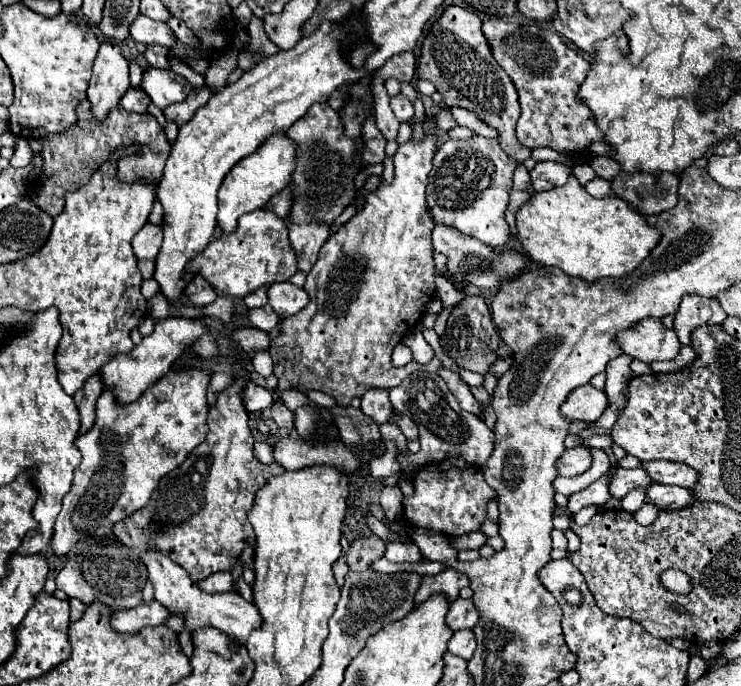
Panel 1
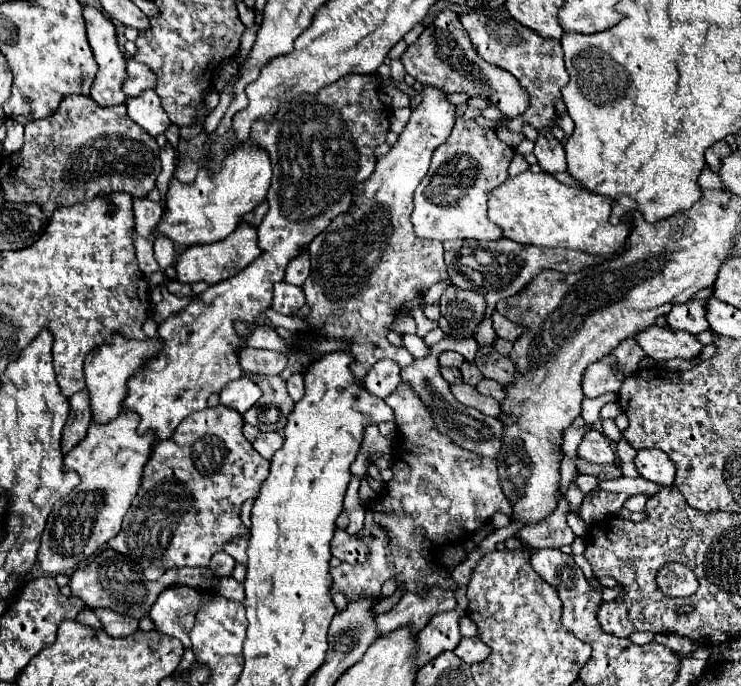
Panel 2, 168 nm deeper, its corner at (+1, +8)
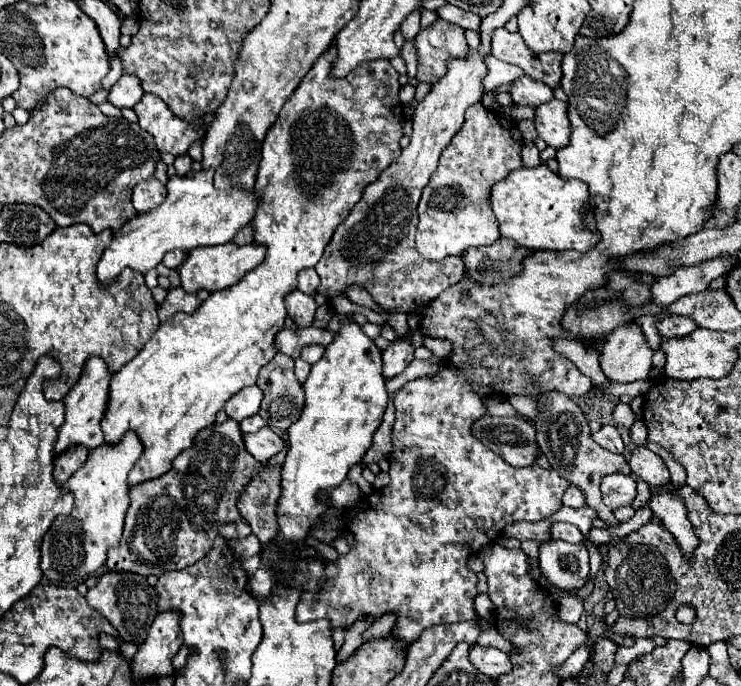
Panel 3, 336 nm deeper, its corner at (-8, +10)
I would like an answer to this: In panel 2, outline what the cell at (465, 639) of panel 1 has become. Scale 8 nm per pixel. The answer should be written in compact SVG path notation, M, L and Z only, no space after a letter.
M467 636L461 638L461 642L457 644L457 648L453 652L467 664L481 662L489 656L489 648L479 638L467 638Z

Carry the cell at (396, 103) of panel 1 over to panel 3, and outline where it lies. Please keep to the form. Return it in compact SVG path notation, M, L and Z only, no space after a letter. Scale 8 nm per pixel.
M406 40L404 42L400 56L404 58L404 62L408 66L408 76L414 78L416 76L416 48L414 48L414 40Z

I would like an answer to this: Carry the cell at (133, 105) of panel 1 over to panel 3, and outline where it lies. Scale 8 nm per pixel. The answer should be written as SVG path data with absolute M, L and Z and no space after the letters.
M144 94L142 100L134 106L134 112L138 116L140 128L152 134L160 152L168 152L172 156L186 154L188 148L204 136L202 128L176 116L168 104L154 94Z

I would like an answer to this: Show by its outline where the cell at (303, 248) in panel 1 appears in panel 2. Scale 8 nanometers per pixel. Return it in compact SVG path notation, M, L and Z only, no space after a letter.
M301 250L295 258L291 258L291 262L287 264L285 270L285 282L295 284L295 286L303 286L305 278L309 276L309 252Z

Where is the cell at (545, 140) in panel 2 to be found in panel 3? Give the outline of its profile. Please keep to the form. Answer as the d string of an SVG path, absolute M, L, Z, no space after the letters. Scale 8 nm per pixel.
M552 98L550 102L544 102L536 108L536 130L538 136L556 150L568 144L570 138L570 124L568 124L568 104Z

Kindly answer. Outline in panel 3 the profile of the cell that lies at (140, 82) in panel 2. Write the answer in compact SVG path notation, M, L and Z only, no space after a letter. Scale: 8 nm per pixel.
M122 76L108 92L108 102L116 108L132 108L142 98L142 88L134 76Z

